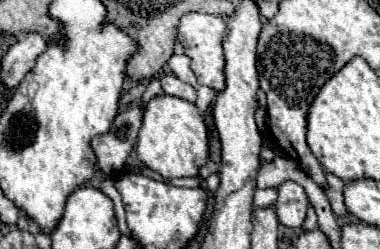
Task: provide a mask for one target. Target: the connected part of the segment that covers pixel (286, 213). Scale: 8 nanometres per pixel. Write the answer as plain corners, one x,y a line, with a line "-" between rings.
286,181
284,185
278,187
276,213
284,227
300,229
300,225
304,223
306,211
308,211
308,197
298,183

